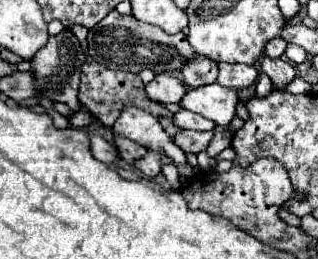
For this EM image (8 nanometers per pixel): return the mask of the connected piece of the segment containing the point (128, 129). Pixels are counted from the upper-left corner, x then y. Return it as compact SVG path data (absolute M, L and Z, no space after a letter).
M127 106L121 110L119 118L115 120L113 132L149 150L163 150L169 158L173 158L179 164L185 162L185 152L173 144L171 136L167 136L167 132L161 128L159 120L137 106Z

